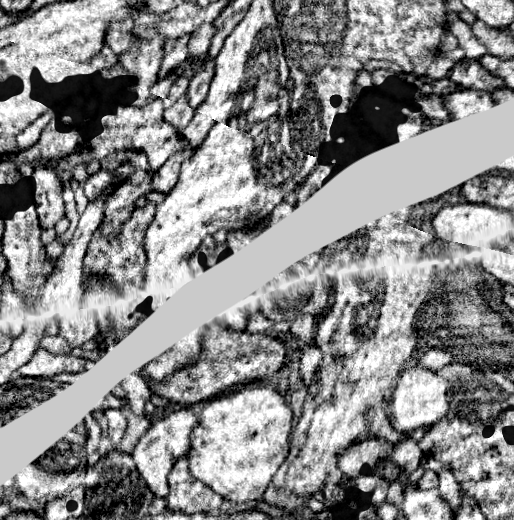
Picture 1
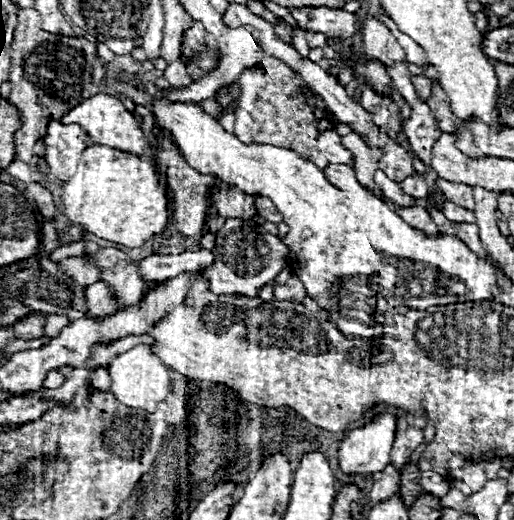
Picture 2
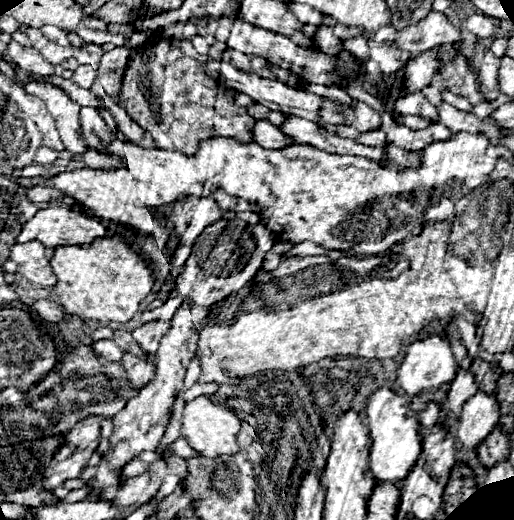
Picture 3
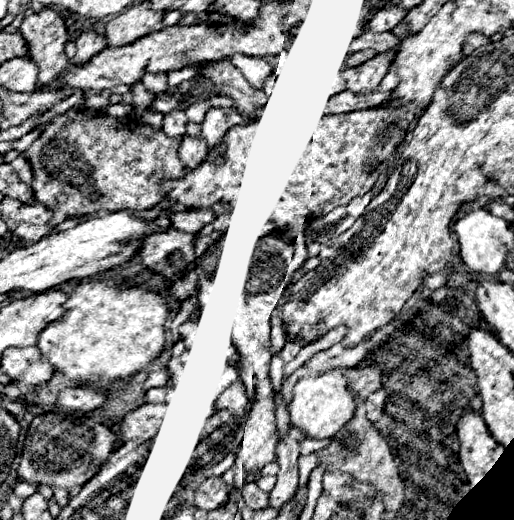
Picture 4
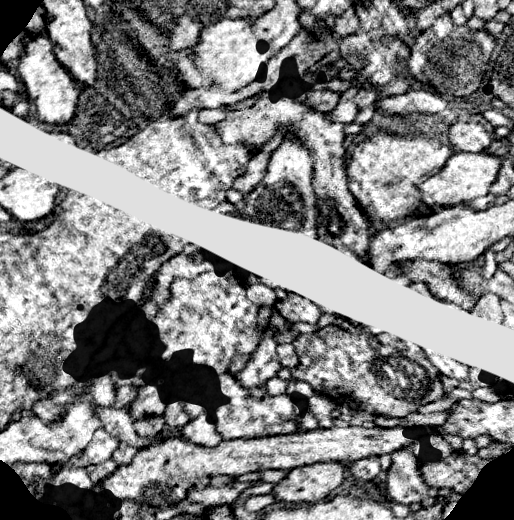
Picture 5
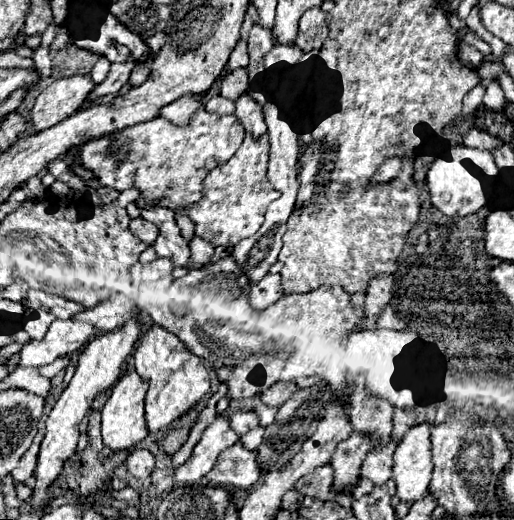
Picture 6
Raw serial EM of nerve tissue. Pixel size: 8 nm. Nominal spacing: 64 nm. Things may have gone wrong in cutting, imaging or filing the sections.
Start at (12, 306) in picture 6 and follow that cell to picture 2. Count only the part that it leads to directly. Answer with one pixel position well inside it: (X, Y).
(220, 0)

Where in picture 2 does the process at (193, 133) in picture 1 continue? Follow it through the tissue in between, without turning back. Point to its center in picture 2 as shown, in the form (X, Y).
(391, 193)

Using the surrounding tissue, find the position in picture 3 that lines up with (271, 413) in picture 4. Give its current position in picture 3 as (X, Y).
(164, 410)

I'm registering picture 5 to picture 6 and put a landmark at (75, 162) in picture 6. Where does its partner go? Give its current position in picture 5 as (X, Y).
(313, 424)

